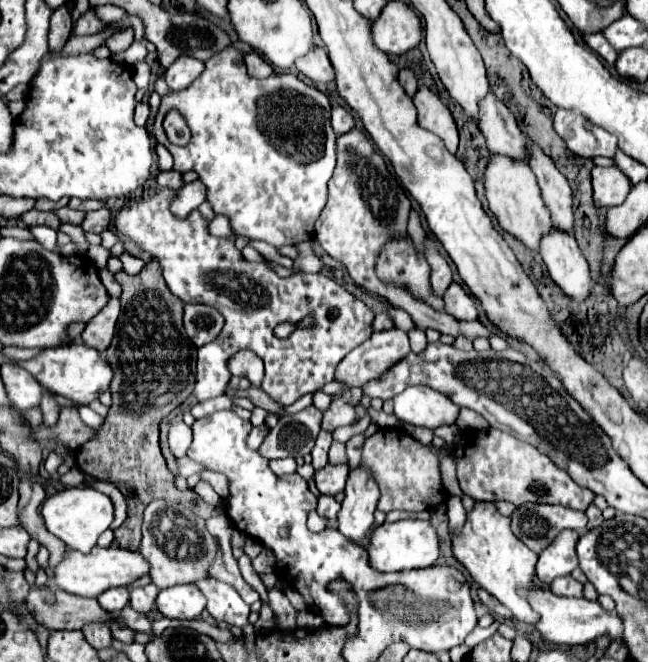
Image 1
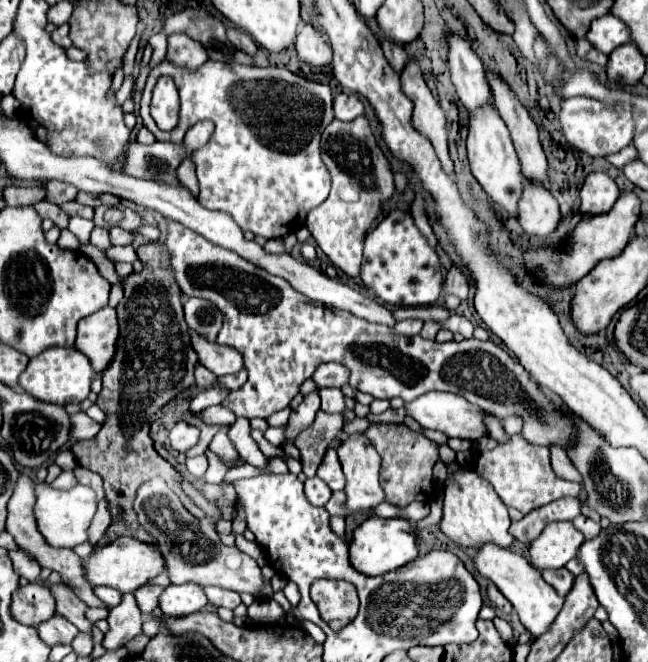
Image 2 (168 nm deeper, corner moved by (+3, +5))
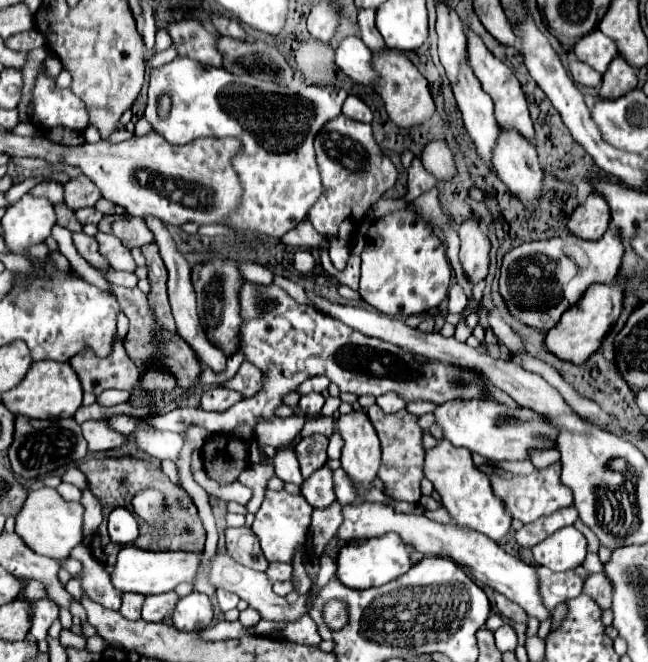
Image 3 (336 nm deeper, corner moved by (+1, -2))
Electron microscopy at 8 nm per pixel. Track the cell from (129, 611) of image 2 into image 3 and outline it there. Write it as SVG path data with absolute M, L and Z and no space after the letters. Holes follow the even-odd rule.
M124 595L124 597L122 597L120 613L122 613L126 619L136 621L136 619L140 617L142 603L144 603L144 595Z

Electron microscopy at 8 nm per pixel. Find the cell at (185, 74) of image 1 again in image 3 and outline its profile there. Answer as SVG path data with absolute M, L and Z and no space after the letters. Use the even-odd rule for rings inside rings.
M198 21L174 23L168 29L180 57L188 57L206 67L220 67L220 55L214 47L216 35L208 33Z

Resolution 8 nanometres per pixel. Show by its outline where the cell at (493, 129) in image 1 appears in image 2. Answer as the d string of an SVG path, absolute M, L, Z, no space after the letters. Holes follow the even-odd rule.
M456 32L448 36L448 44L448 68L460 102L470 112L482 104L492 104L492 92L486 82L482 60L476 56L476 52L472 52L470 44Z

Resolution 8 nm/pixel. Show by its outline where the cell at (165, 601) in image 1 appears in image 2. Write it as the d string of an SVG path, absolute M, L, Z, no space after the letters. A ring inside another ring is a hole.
M182 584L182 586L168 586L160 596L160 608L166 616L182 618L192 612L198 612L206 606L204 588L198 584Z

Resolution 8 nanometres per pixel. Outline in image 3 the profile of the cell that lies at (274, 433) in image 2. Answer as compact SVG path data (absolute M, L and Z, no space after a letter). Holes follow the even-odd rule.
M298 415L292 417L274 417L270 419L270 423L258 423L258 427L254 427L258 439L262 445L272 445L274 449L288 445L294 441L294 437L302 431L304 427L304 419Z

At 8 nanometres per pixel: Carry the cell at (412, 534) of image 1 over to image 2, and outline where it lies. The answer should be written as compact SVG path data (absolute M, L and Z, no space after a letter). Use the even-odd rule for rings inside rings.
M378 516L366 518L352 534L352 540L348 544L348 558L350 564L366 576L378 576L388 570L396 570L408 562L412 562L418 556L418 538L410 530L406 520L384 520Z

